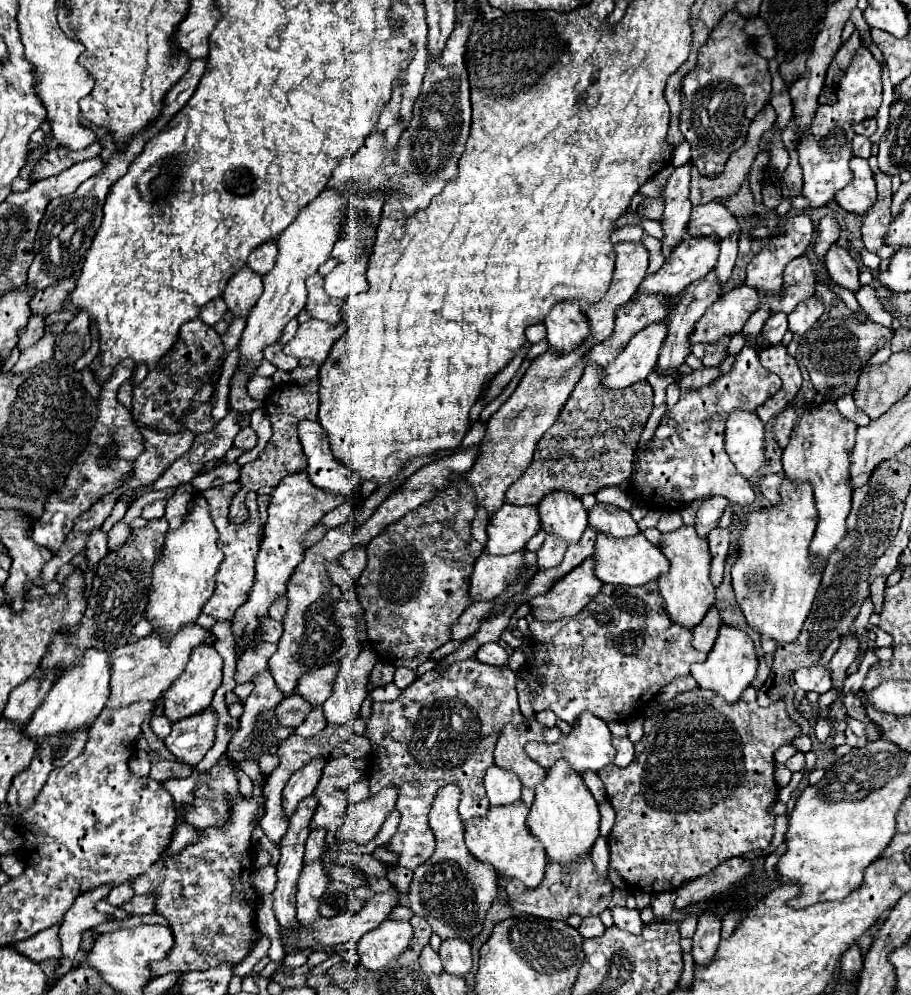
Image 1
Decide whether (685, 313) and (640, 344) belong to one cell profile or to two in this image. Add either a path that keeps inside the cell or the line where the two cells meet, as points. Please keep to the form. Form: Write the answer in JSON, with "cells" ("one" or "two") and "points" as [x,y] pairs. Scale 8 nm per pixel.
{"cells":"two","points":[[656,367],[659,351],[668,337],[668,328],[672,314],[675,312],[676,306],[681,302],[681,295]]}

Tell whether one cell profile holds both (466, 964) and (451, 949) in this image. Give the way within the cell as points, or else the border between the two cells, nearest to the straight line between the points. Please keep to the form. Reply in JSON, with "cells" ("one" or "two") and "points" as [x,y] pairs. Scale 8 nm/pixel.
{"cells":"one","points":[[463,966]]}

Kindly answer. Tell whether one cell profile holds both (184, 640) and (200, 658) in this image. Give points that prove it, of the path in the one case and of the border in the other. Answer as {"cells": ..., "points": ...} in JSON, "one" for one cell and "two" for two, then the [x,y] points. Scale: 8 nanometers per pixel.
{"cells":"two","points":[[163,697],[166,690],[182,675],[186,664],[189,662],[192,650],[205,641],[214,643]]}

